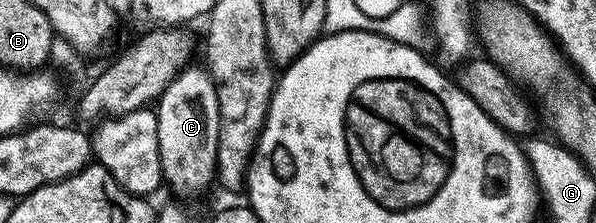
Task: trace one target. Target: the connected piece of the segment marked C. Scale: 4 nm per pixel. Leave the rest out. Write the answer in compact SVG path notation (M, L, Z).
M205 69L181 70L156 100L160 164L165 185L182 198L194 198L215 181L220 132L220 100L218 88Z

